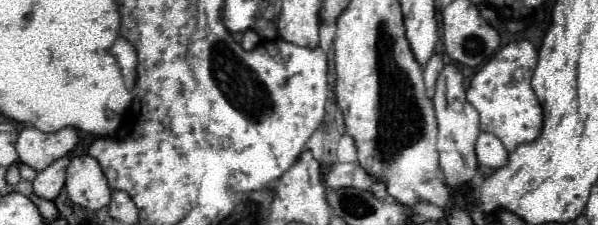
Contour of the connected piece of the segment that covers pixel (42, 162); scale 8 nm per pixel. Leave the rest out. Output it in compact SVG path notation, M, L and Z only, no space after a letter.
M25 127L17 139L17 155L21 163L43 171L53 161L71 153L77 145L77 131L65 127L57 133L41 133L35 127Z

